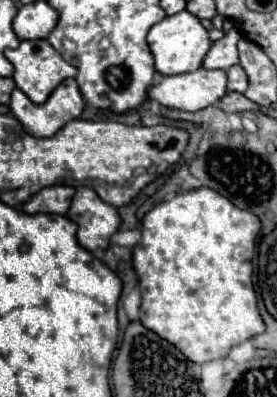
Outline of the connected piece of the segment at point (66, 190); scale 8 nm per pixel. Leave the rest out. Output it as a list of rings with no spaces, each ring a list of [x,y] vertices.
[[[55,184],[39,190],[37,194],[31,196],[29,202],[25,202],[23,210],[27,214],[37,214],[37,212],[53,212],[53,214],[67,214],[71,206],[71,198],[75,194],[73,186],[67,184]]]

